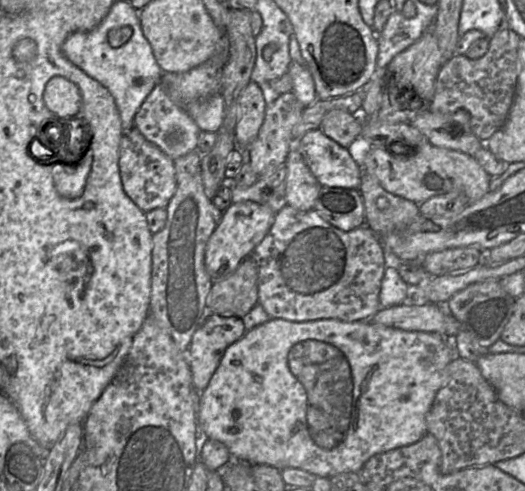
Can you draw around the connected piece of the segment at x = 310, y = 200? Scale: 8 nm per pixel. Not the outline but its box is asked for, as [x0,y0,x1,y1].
[285,147,322,211]

